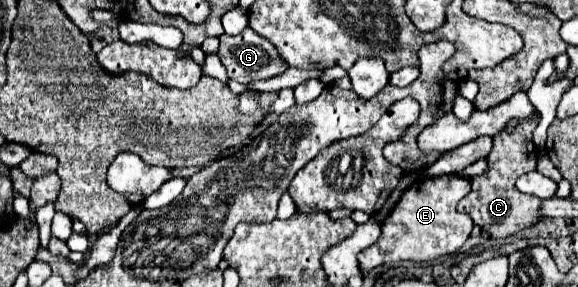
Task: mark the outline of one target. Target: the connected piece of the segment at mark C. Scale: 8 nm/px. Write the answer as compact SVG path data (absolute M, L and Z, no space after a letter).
M535 110L533 116L519 120L519 124L513 128L513 132L507 132L503 128L495 138L493 138L493 150L487 158L487 172L481 176L475 176L471 180L471 192L459 202L461 212L467 212L475 224L483 228L493 238L503 238L509 234L517 234L519 230L535 224L541 220L539 206L541 200L529 194L523 194L515 188L515 180L525 174L535 170L537 164L537 150L533 144L533 130L537 128L541 120L541 114Z

